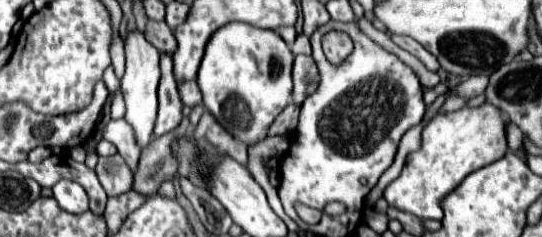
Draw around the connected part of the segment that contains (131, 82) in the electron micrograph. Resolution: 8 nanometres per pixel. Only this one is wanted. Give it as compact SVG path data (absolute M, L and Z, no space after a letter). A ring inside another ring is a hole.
M132 32L126 38L126 74L122 76L122 94L126 102L126 116L124 120L134 128L134 136L138 146L144 150L154 138L154 122L158 112L158 50L144 38L142 32Z

